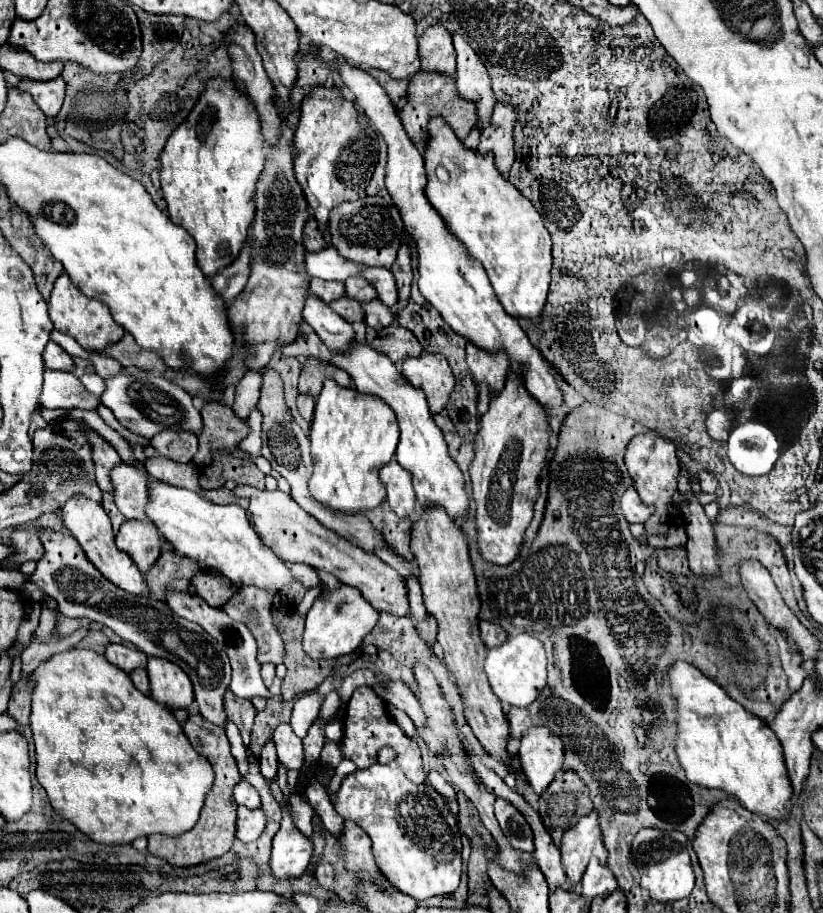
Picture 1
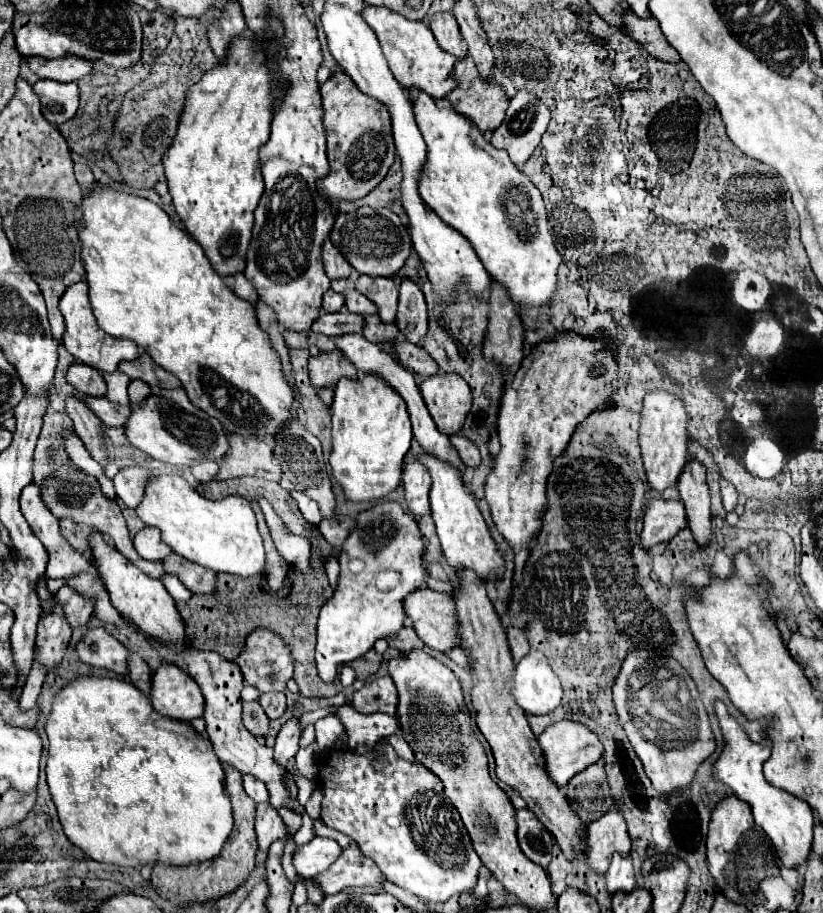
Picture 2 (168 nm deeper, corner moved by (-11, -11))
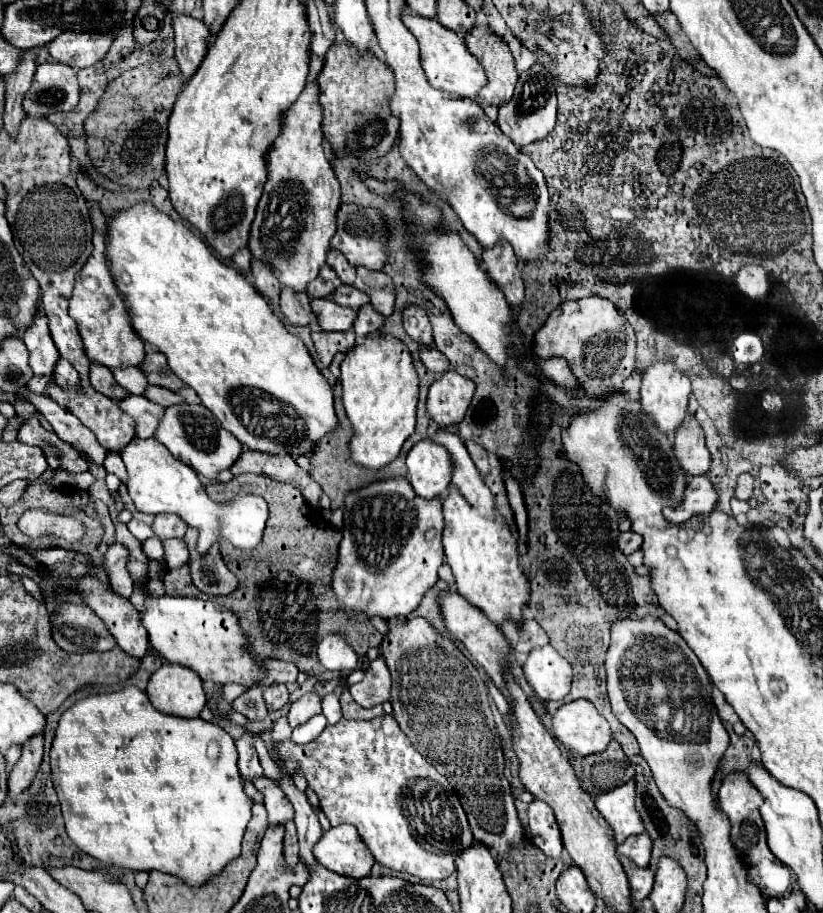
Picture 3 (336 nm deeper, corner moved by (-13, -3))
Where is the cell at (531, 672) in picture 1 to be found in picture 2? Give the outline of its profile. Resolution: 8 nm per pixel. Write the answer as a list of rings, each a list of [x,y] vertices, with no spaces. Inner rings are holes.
[[[531,650],[517,666],[511,694],[529,714],[549,714],[561,704],[561,682],[539,650]]]

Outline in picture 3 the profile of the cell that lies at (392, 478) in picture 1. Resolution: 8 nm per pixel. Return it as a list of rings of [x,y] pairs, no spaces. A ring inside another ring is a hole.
[[[429,440],[417,442],[407,454],[407,468],[407,480],[417,496],[427,500],[447,494],[451,482],[449,456],[441,446],[433,446]]]

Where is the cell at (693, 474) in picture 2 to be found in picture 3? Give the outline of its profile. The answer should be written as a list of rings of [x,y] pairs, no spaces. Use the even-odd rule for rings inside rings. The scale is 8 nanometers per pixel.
[[[687,418],[685,426],[677,430],[675,434],[675,458],[685,474],[689,476],[707,476],[711,468],[711,456],[705,446],[703,430],[697,426],[697,422],[691,422]]]

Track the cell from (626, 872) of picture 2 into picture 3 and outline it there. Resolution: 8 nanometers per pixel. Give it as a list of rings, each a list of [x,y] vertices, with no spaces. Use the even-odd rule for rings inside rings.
[[[645,832],[639,836],[629,836],[621,846],[617,846],[617,852],[621,856],[627,856],[635,866],[645,868],[649,864],[649,856],[651,856],[649,836]]]

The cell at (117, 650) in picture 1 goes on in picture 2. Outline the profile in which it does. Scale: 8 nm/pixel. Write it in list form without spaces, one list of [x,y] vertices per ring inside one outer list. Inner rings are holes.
[[[101,626],[89,628],[77,642],[77,656],[81,662],[109,668],[117,674],[127,674],[127,654],[129,650]]]

